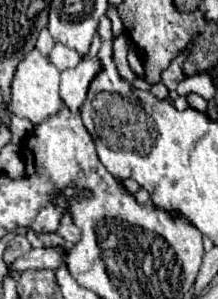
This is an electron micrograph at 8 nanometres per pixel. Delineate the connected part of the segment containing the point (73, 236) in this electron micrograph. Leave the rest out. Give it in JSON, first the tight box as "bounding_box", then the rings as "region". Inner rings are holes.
{"bounding_box":[56,213,80,243],"region":[[[64,213],[64,217],[62,217],[62,221],[60,221],[60,229],[56,231],[64,241],[68,241],[68,243],[78,243],[80,241],[80,229],[72,223],[72,217],[68,217],[68,213]]]}

